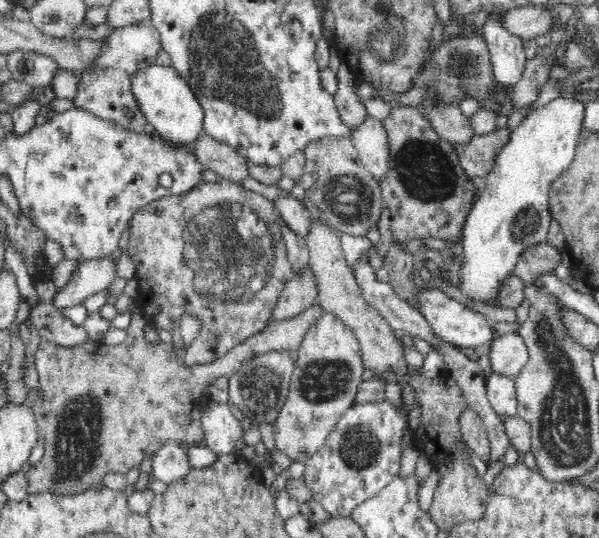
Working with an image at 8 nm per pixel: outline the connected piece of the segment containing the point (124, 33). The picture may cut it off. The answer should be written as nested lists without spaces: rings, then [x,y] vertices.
[[[150,20],[124,25],[107,38],[95,66],[124,69],[132,75],[138,69],[154,65],[160,49],[159,31]]]

